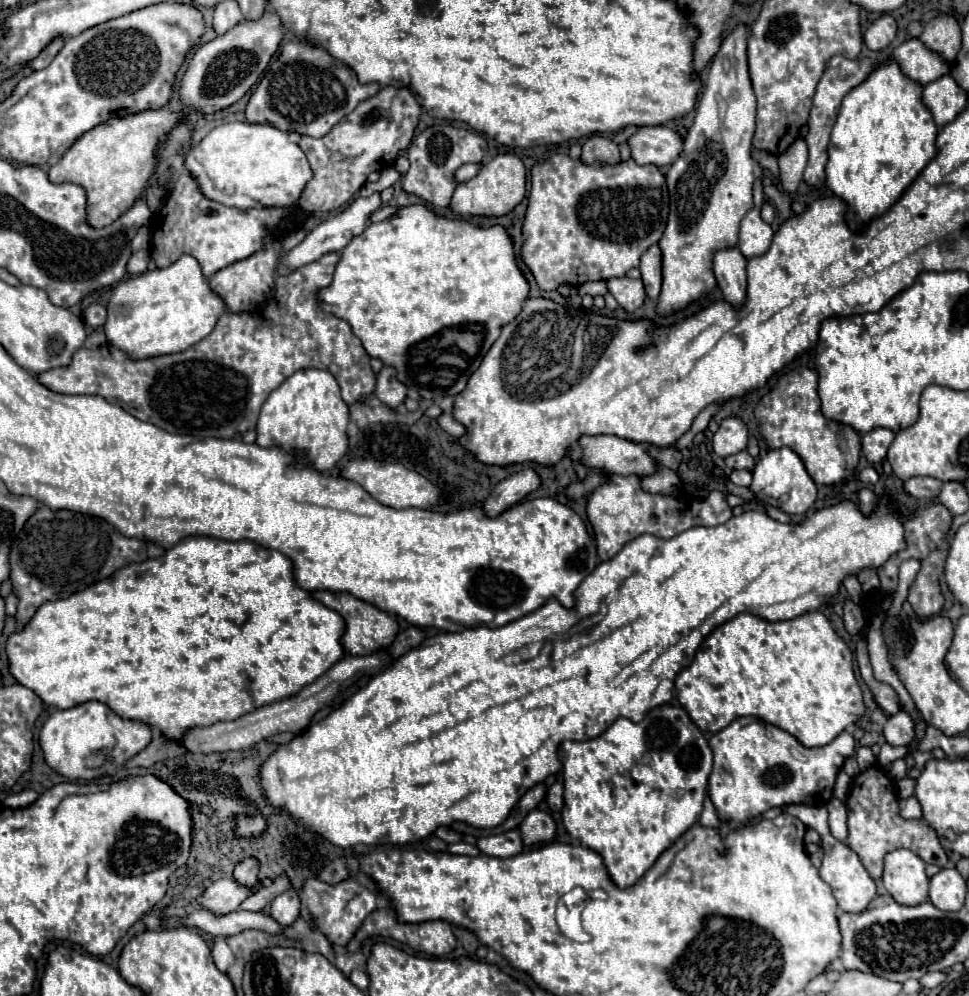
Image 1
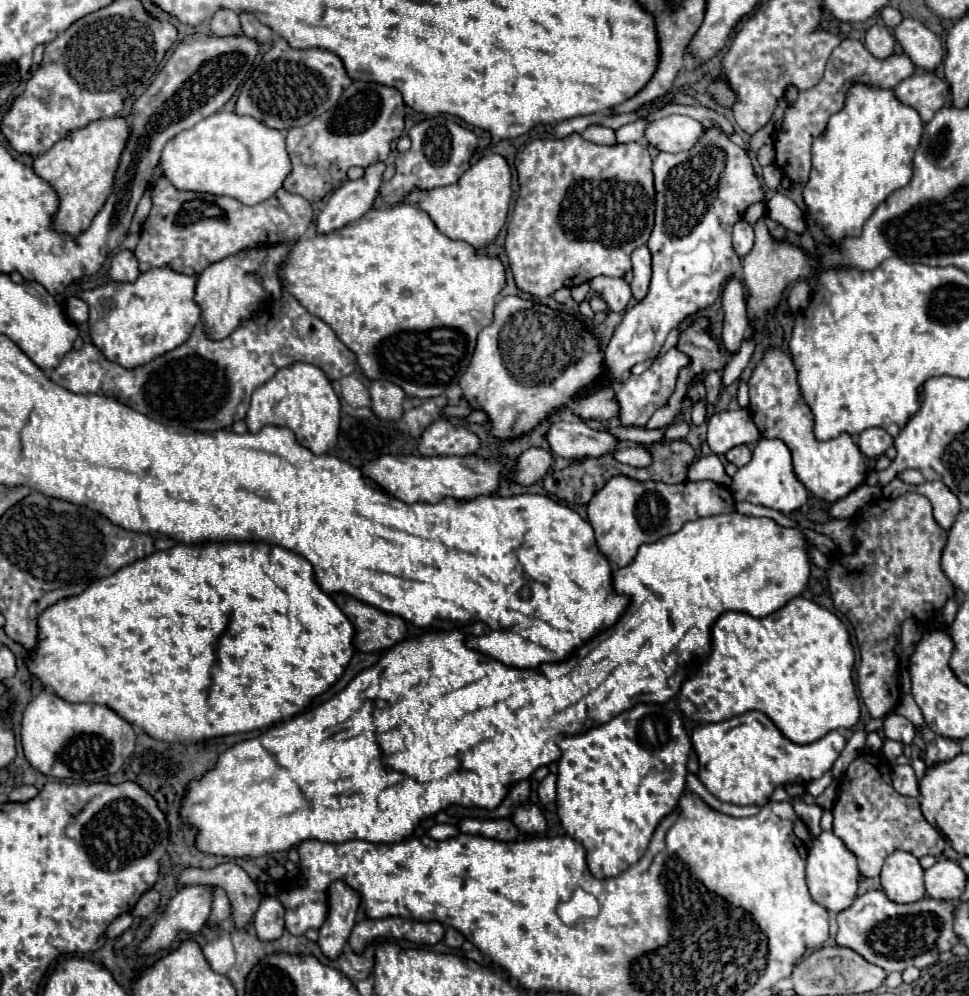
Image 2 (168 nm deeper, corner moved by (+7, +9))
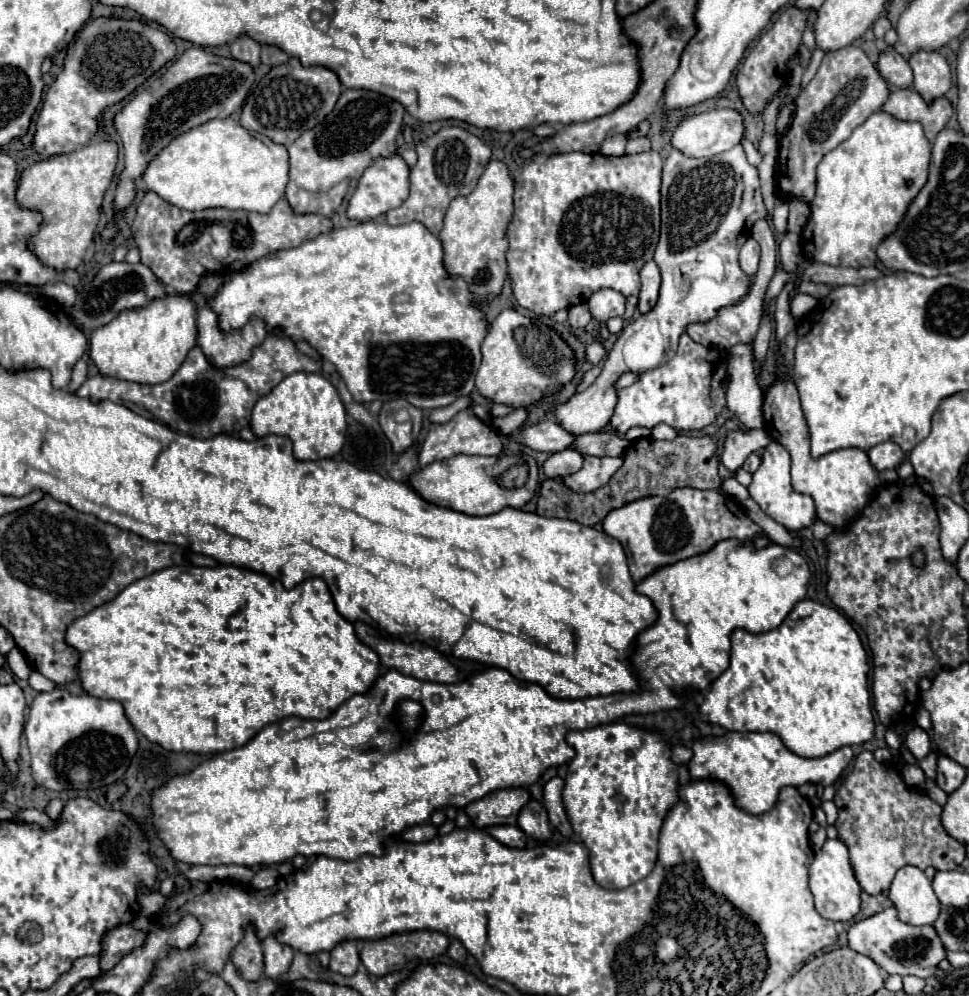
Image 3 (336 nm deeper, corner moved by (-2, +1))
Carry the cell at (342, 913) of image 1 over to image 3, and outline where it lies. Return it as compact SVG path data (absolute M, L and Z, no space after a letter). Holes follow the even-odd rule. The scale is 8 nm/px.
M353 940L341 942L331 950L331 964L329 970L343 974L343 976L353 976L359 968L359 952L357 944Z

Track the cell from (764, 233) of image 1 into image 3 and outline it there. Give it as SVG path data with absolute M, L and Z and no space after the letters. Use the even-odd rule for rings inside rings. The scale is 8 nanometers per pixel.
M747 238L747 242L745 242L743 248L741 248L741 254L739 254L741 270L743 270L747 276L755 276L755 274L757 274L757 268L759 268L759 258L761 258L759 244L757 244L753 238Z

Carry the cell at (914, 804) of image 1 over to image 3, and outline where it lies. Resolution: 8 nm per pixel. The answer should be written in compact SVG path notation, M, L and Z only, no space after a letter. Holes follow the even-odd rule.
M905 764L901 768L901 774L903 774L903 780L905 780L907 786L919 788L919 786L925 784L925 774L923 774L923 770L917 764Z

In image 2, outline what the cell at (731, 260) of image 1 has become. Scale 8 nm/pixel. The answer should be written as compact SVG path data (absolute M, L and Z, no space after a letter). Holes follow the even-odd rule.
M730 276L726 280L722 292L722 310L724 310L724 328L722 328L722 344L732 354L738 352L740 342L748 330L746 318L746 302L744 302L744 284L740 278Z

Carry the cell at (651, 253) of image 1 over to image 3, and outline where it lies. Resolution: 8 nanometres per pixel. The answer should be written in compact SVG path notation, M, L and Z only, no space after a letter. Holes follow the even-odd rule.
M651 260L641 270L641 292L639 292L639 312L647 314L659 298L659 286L661 286L661 274L657 264Z

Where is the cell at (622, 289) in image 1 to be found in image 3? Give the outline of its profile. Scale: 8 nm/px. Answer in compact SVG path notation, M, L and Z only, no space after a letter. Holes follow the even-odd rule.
M603 288L603 290L597 290L587 300L587 306L589 306L593 320L599 322L599 324L605 324L613 316L623 316L625 296L621 296L619 292L611 290L611 288Z

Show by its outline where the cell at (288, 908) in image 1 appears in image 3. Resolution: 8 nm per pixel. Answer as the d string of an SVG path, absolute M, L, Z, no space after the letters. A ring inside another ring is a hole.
M267 936L263 942L265 956L265 976L271 980L279 980L291 966L293 950L289 946L279 944L273 936Z

